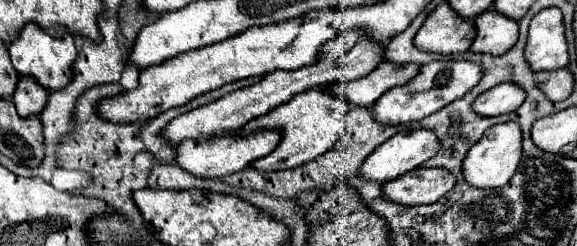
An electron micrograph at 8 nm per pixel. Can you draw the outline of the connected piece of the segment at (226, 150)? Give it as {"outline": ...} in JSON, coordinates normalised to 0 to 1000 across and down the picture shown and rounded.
{"outline":[[[454,537],[454,553],[433,553],[433,569],[399,569],[399,553],[406,553],[406,545],[395,545],[378,569],[364,569],[364,577],[322,569],[305,593],[302,667],[308,667],[315,691],[322,691],[343,724],[381,724],[381,715],[426,683],[433,659],[440,659],[447,634],[458,634],[461,618],[475,610],[475,585],[482,585],[482,537]]]}

